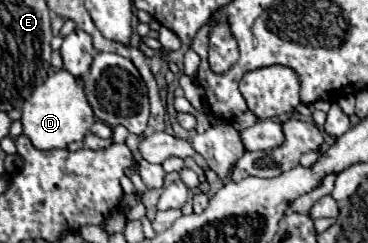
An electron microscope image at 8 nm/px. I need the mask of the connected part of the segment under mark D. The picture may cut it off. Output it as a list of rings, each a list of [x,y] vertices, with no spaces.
[[[58,69],[32,93],[32,99],[22,107],[22,123],[24,135],[30,137],[36,149],[64,149],[72,141],[84,139],[94,123],[94,113],[86,97],[84,79],[68,73],[66,69]]]

